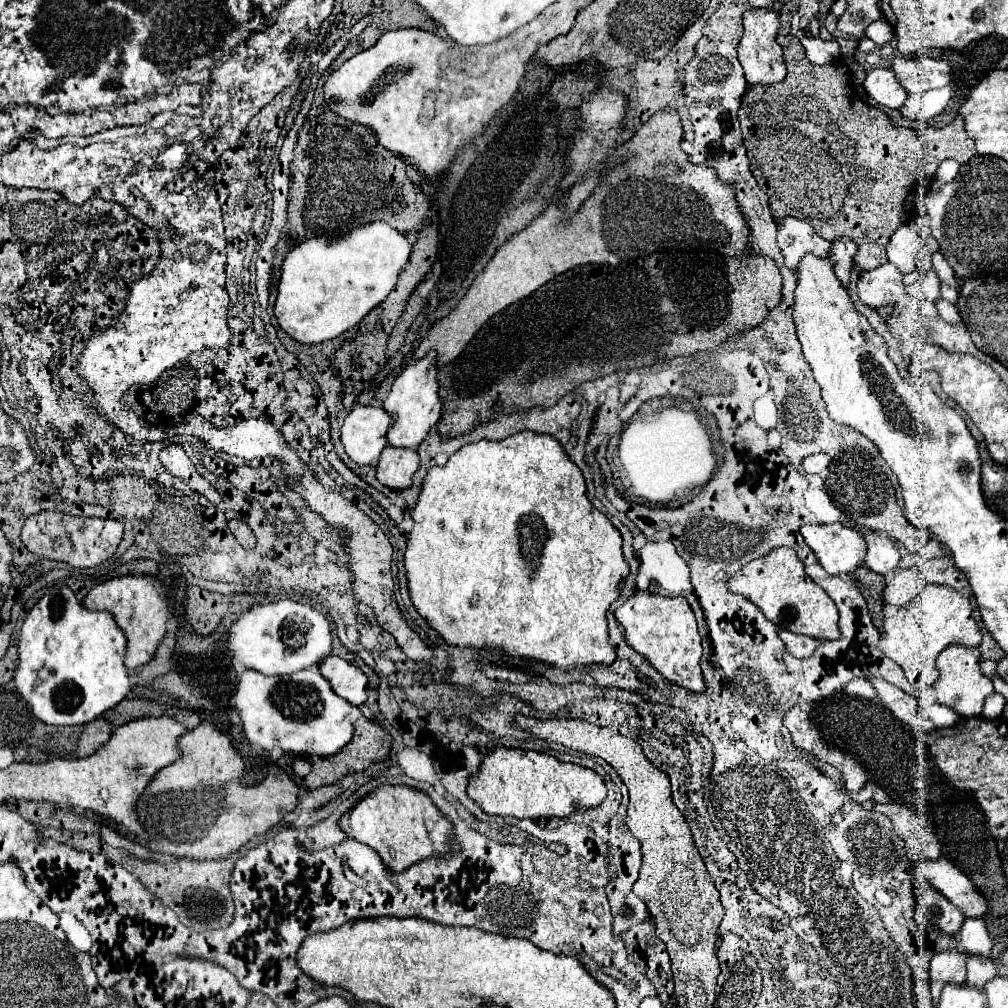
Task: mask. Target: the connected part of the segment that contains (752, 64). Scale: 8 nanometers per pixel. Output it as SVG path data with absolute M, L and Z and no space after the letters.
M751 8L743 12L743 38L737 46L737 54L739 54L739 62L745 70L745 78L747 84L775 84L781 82L785 78L785 60L783 60L783 48L777 44L777 32L779 32L779 14L775 10L769 8Z

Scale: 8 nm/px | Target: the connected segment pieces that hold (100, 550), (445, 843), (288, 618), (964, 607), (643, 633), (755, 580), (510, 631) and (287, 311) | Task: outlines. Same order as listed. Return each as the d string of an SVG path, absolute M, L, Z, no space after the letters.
M45 510L25 520L21 540L27 546L27 550L37 556L67 562L75 568L91 568L115 554L117 546L123 540L123 522L113 518L83 518Z
M385 784L375 788L353 810L343 814L339 828L349 838L371 846L383 858L385 866L395 872L403 872L419 860L441 856L451 850L449 838L453 826L449 824L449 820L445 820L445 816L441 816L441 812L425 792L409 786Z
M281 600L253 606L243 612L229 628L227 650L231 660L239 664L251 664L251 670L257 670L265 676L293 674L307 666L315 666L319 660L329 656L331 630L325 614L319 610L295 600Z
M927 584L921 590L921 594L913 598L913 602L885 618L879 648L885 652L885 656L895 660L903 668L907 680L915 688L929 690L933 682L939 678L939 670L935 666L939 652L945 646L957 642L965 646L981 644L981 630L973 616L971 596L961 596L951 586Z
M635 592L623 606L615 610L615 618L625 628L629 646L645 656L667 680L693 692L705 692L705 678L699 666L703 656L701 636L695 614L685 598L665 598L651 592Z
M775 548L759 560L751 560L731 580L729 590L753 600L779 628L819 640L839 640L839 612L835 602L807 574L803 562L791 548Z
M517 432L503 440L479 440L475 444L463 446L457 450L445 466L435 466L427 472L423 480L423 490L419 494L417 506L413 508L413 528L407 536L407 550L405 550L405 570L409 580L411 600L417 612L449 642L455 646L473 646L473 648L501 648L511 656L551 662L561 670L581 668L587 664L611 664L615 660L615 648L609 642L609 628L607 628L607 608L619 596L623 576L627 576L629 568L623 560L621 550L621 534L619 530L599 512L593 508L591 500L585 496L585 480L581 470L571 462L569 454L551 434L537 434L537 432Z
M385 222L353 228L349 234L335 240L313 238L295 246L281 266L275 302L279 326L303 344L337 338L347 328L359 324L387 298L409 254L409 240Z

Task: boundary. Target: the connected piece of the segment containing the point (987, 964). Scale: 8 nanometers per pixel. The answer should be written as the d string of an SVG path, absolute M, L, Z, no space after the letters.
M971 954L967 960L967 984L973 988L983 988L989 980L997 976L997 962L989 958L981 958L977 954Z

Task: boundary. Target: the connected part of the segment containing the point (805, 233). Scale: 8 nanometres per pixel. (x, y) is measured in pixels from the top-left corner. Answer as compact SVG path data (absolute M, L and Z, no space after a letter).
M785 218L777 222L777 244L783 252L785 266L791 272L797 272L797 266L805 254L815 254L819 258L827 258L831 244L817 236L813 228L809 228L809 222L797 220L797 218Z

